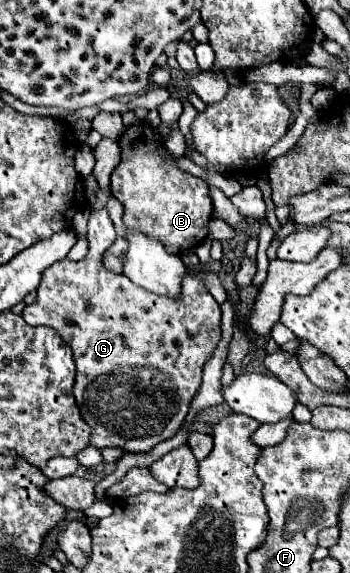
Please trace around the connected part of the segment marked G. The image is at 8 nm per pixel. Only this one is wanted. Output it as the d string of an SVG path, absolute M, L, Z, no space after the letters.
M105 209L89 217L87 231L89 251L85 259L69 263L69 259L47 267L41 275L39 297L33 305L27 305L21 317L29 325L53 327L61 339L73 349L73 359L77 363L75 377L75 399L81 409L81 417L93 427L91 445L97 449L119 447L131 453L147 453L157 443L173 437L191 405L193 395L201 385L203 365L211 359L219 339L221 339L221 309L215 297L205 289L205 285L191 275L183 279L183 293L179 299L167 299L155 295L131 283L125 275L117 275L103 267L101 253L105 253L115 241L115 229Z

